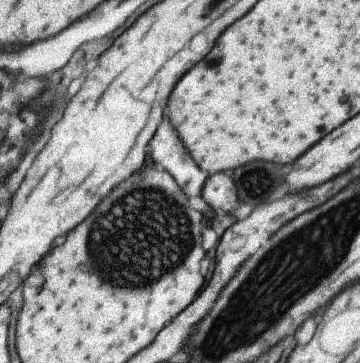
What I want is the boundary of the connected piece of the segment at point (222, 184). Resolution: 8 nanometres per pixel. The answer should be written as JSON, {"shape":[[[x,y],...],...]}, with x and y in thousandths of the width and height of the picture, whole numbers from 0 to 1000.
{"shape":[[[622,474],[581,482],[556,540],[597,584],[617,590],[644,592],[644,576],[667,562],[647,493]]]}

